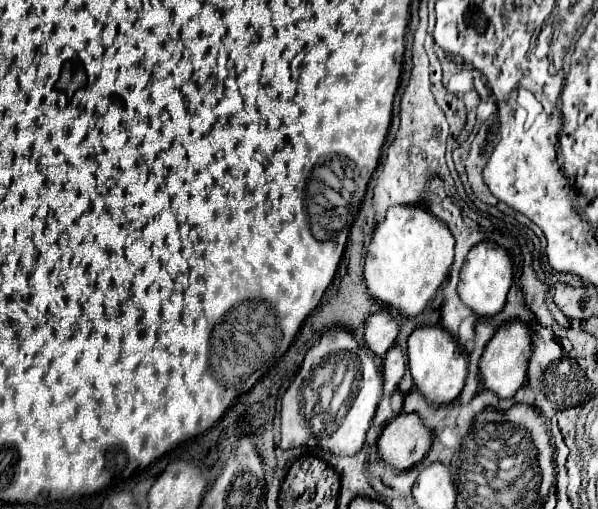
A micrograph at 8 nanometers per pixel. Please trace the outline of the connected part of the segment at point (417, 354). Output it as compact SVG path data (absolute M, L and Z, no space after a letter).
M440 325L414 329L408 337L408 361L414 385L428 399L428 403L440 407L458 399L468 375L468 355L464 349L460 349L454 335L448 335L448 331L444 331Z

